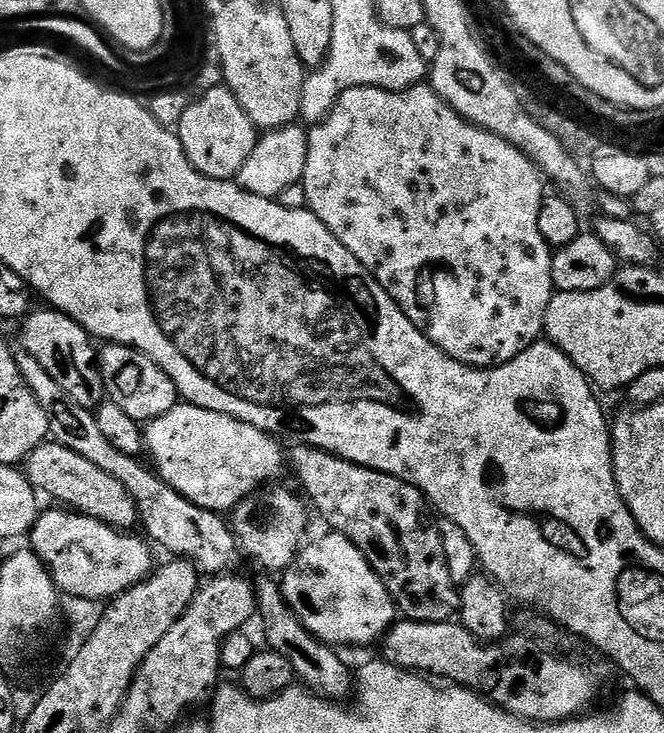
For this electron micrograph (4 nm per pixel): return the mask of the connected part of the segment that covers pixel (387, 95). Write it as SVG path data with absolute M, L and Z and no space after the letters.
M431 86L407 88L405 92L387 92L381 88L351 88L343 92L336 105L328 111L328 116L311 125L302 183L308 211L313 212L332 231L334 238L338 238L338 242L358 258L364 269L384 285L386 294L390 294L402 314L406 314L406 318L410 318L410 322L414 322L414 326L418 326L418 330L422 330L422 334L426 334L426 338L430 338L430 342L437 344L450 358L469 364L471 368L494 368L510 362L541 339L544 315L554 295L553 249L542 238L542 230L538 230L538 210L546 195L542 173L530 157L513 144L459 116Z

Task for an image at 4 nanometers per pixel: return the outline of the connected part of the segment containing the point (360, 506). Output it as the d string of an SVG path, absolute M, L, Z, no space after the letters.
M296 446L293 449L290 452L290 472L292 468L293 474L300 479L305 492L303 495L310 504L312 499L311 507L320 511L321 518L332 527L329 529L333 533L345 536L363 554L395 600L399 615L405 620L418 622L451 621L460 610L460 588L450 578L450 566L446 566L446 550L442 550L440 530L437 521L432 521L433 513L422 493L402 478L344 460L321 448Z

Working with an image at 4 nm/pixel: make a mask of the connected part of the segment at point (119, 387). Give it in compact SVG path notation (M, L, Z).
M105 343L98 352L98 367L102 374L104 391L107 399L117 404L125 414L137 422L151 422L157 420L162 414L166 414L178 402L178 393L170 374L166 374L159 368L149 356L143 356L137 348L127 348L124 344Z

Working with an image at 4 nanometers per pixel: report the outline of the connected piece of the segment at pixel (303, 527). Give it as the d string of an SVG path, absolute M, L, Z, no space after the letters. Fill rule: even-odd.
M276 486L261 487L246 497L235 509L230 527L236 534L236 543L240 545L241 553L247 559L249 556L258 567L265 568L268 571L265 573L283 574L296 563L296 557L305 547L309 509L305 501L299 495L296 497L290 489L272 487Z

